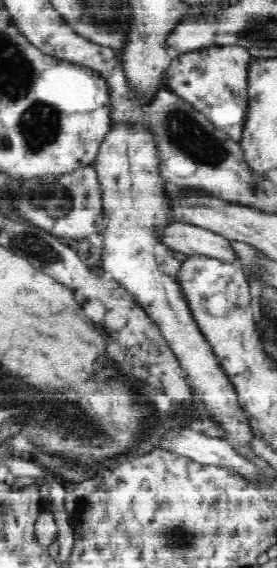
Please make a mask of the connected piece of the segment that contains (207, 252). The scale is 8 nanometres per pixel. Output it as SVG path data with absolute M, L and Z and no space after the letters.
M175 220L161 230L163 243L176 252L190 256L208 256L228 263L237 261L234 246L230 240L191 223Z

